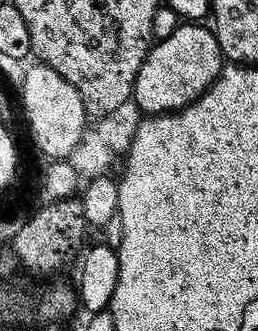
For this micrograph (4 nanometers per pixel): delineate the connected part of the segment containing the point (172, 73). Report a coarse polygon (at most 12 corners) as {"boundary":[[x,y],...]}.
{"boundary":[[181,21],[149,48],[133,83],[142,113],[193,103],[221,73],[204,22]]}

